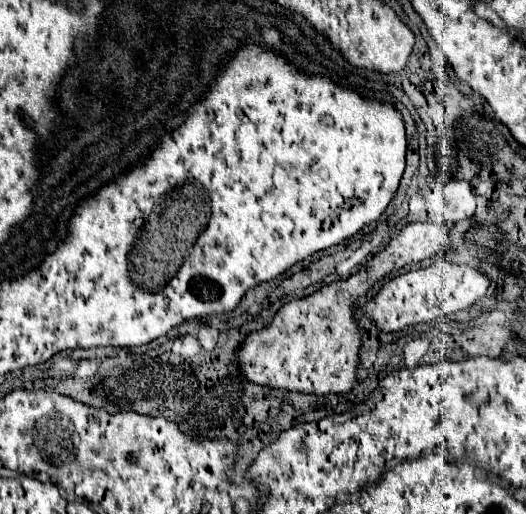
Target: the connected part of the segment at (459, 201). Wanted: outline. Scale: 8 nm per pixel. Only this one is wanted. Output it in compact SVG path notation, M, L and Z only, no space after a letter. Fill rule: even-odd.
M450 180L444 184L446 208L442 210L442 220L456 224L464 218L472 218L476 208L476 198L472 194L472 184L468 180Z

